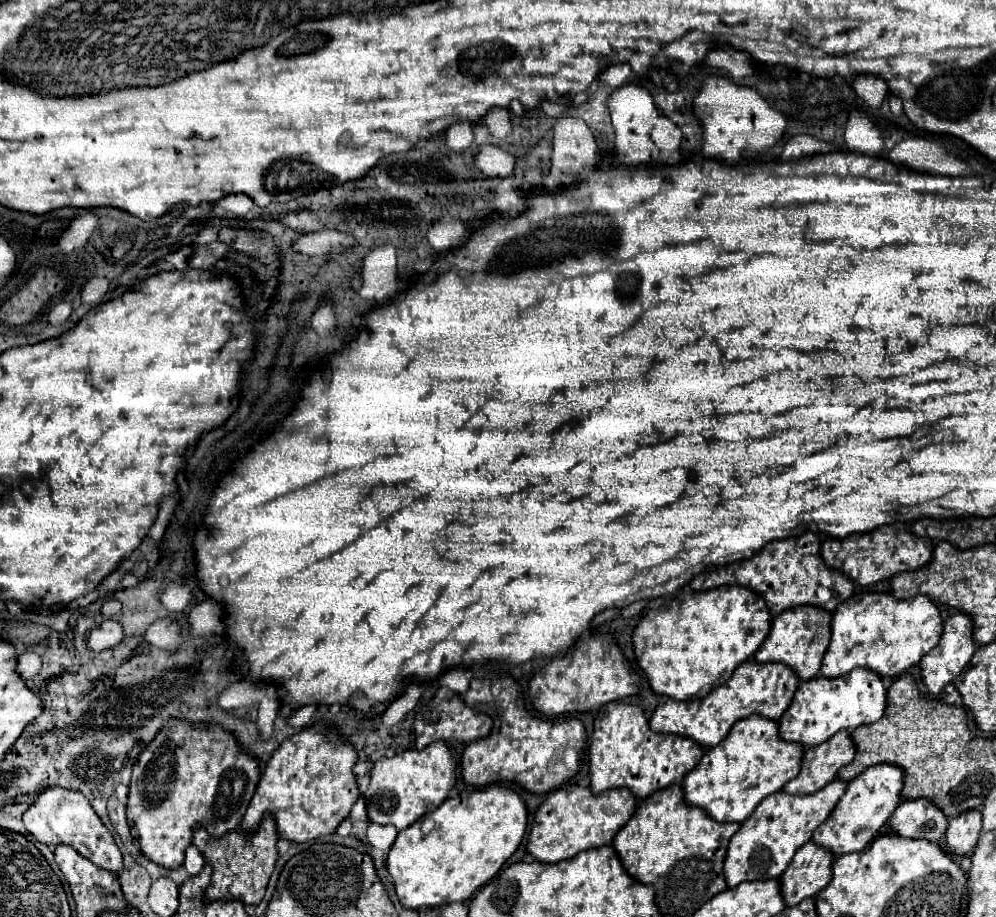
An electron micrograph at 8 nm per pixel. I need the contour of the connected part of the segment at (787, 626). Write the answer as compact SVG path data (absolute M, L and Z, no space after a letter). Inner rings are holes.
M795 606L773 618L771 632L763 642L763 648L755 654L757 662L783 662L791 666L801 680L809 680L819 674L823 652L831 640L831 612L819 606Z

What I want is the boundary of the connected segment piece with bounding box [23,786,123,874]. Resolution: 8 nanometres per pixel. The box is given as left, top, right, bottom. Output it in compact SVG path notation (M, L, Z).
M51 786L51 788L43 790L37 796L37 800L23 814L23 824L39 842L43 842L47 846L69 844L99 868L105 868L115 874L119 874L123 868L121 850L117 848L113 834L101 822L101 818L97 816L97 812L89 804L89 800L77 790L67 790L61 786Z

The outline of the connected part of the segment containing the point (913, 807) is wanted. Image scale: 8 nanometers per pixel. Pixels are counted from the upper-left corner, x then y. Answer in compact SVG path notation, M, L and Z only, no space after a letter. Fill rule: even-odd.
M903 800L891 816L891 828L899 836L925 838L933 844L941 844L949 818L941 808L935 808L929 800Z

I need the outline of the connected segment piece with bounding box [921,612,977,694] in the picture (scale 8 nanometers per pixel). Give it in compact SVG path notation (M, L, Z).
M957 612L947 618L939 644L921 660L921 676L927 684L927 690L931 694L939 694L951 680L955 680L963 672L963 668L967 668L975 650L977 646L973 642L973 620L965 612Z

